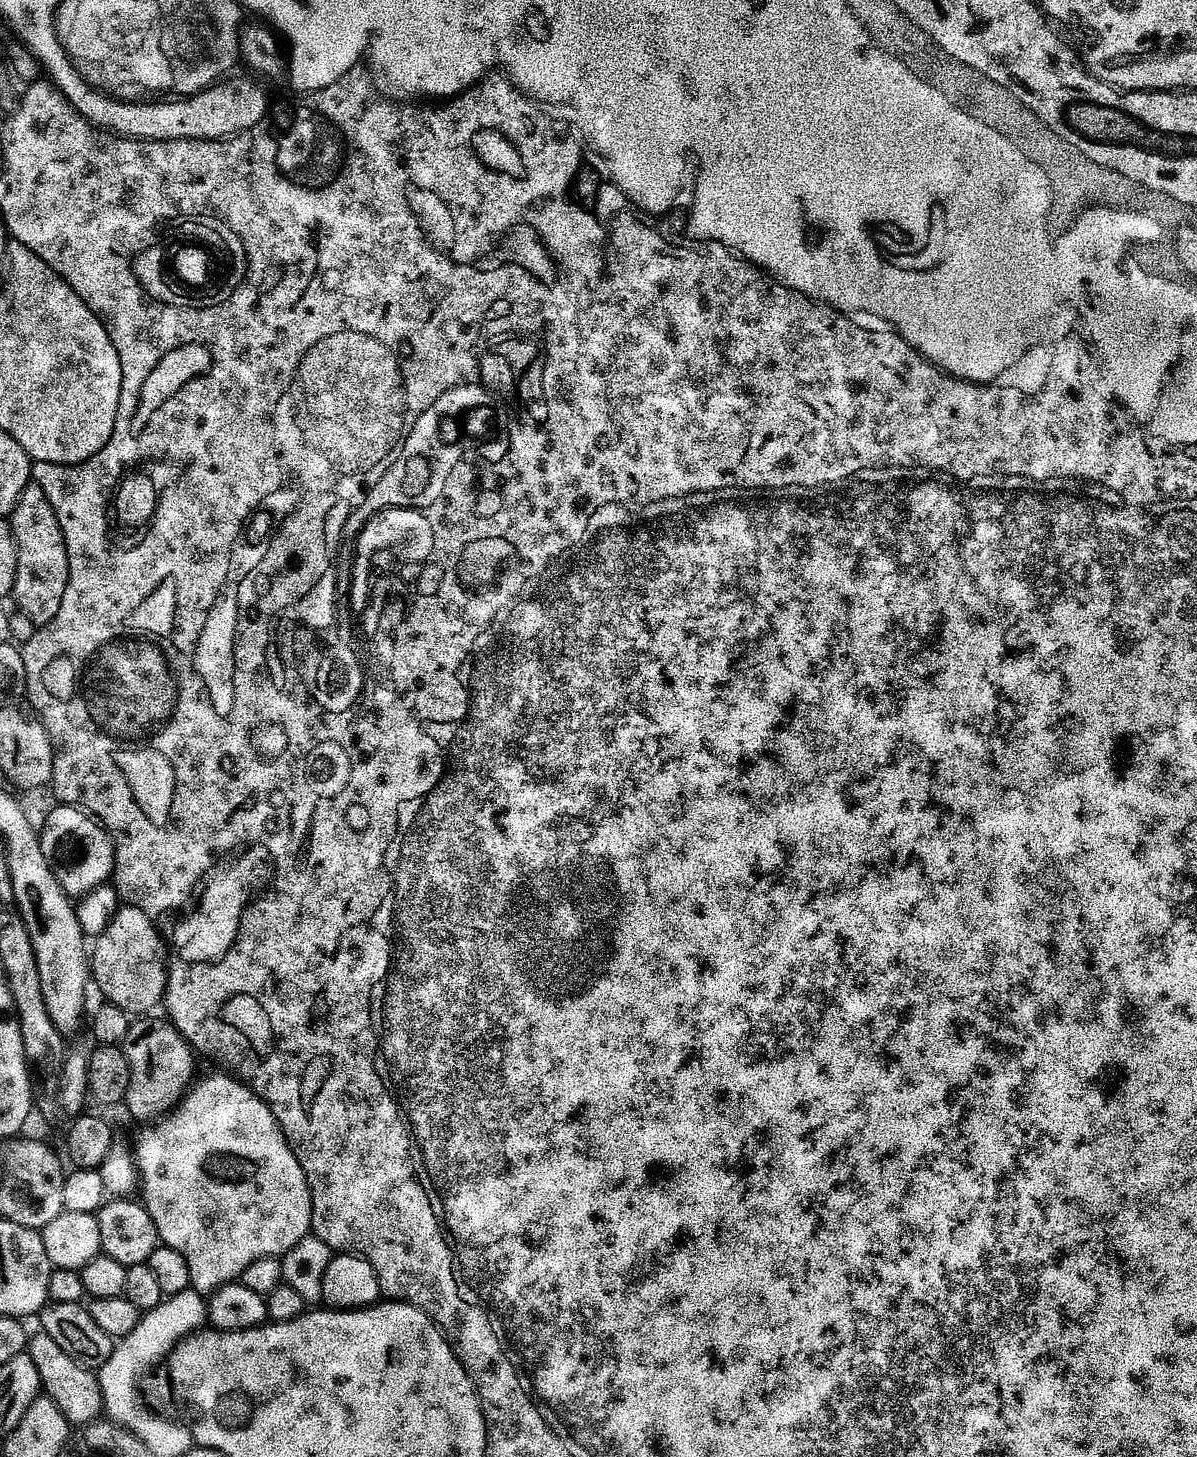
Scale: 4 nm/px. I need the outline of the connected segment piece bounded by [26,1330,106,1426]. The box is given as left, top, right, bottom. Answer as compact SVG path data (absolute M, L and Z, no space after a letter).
M40 1330L31 1337L26 1349L26 1354L38 1366L40 1375L40 1386L43 1395L50 1397L62 1410L62 1414L68 1419L69 1425L83 1426L95 1424L105 1415L104 1394L100 1389L100 1377L91 1368L84 1368L54 1338L50 1338L44 1331Z

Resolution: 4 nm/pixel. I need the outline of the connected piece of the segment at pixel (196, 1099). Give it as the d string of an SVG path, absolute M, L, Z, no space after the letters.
M228 1074L219 1075L212 1076L209 1080L202 1081L201 1084L199 1081L166 1118L145 1127L148 1129L141 1134L136 1148L134 1144L134 1159L139 1179L142 1181L142 1192L144 1188L142 1203L147 1208L150 1218L154 1218L154 1226L158 1226L160 1243L163 1247L178 1250L178 1254L186 1258L186 1266L190 1266L192 1288L205 1294L216 1292L228 1284L237 1283L240 1275L246 1270L246 1266L258 1262L258 1258L285 1257L294 1249L294 1246L298 1246L312 1232L312 1195L308 1189L308 1179L294 1150L289 1146L288 1139L284 1137L280 1123L274 1118L271 1107L239 1079Z

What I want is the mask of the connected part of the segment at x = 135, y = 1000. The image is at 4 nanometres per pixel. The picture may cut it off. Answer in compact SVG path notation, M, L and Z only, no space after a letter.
M121 907L95 944L96 949L93 947L90 952L90 976L107 1003L129 1014L152 1014L165 1003L170 956L155 920L137 908Z

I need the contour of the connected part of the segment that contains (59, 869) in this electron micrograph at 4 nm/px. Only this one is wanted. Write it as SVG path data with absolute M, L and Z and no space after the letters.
M56 806L48 816L48 829L40 832L42 854L46 854L46 862L50 870L58 878L64 893L70 898L79 898L94 890L105 887L113 879L116 871L116 845L113 844L107 828L99 820L88 815L80 806Z

